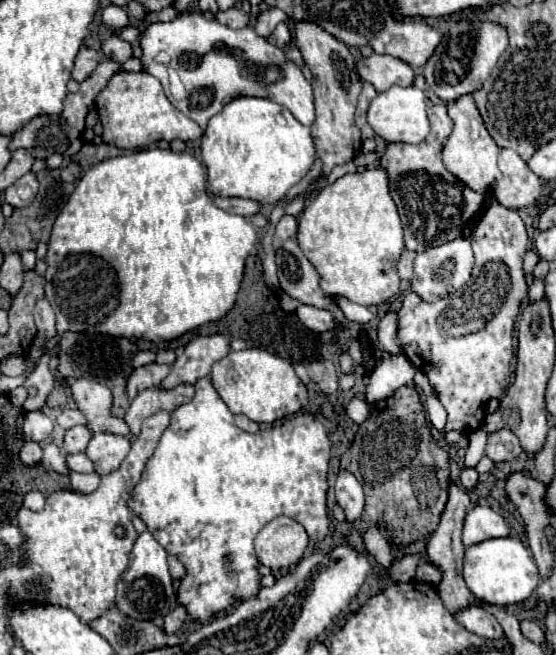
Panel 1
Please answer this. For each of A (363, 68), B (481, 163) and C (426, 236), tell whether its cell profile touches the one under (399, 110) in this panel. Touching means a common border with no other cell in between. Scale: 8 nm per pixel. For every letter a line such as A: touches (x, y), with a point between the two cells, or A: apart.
A: touches (395, 85)
B: apart
C: touches (424, 138)

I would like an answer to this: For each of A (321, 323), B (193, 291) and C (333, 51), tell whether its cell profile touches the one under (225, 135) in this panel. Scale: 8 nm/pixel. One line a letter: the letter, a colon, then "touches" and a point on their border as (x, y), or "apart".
A: apart
B: touches (206, 178)
C: touches (312, 142)

